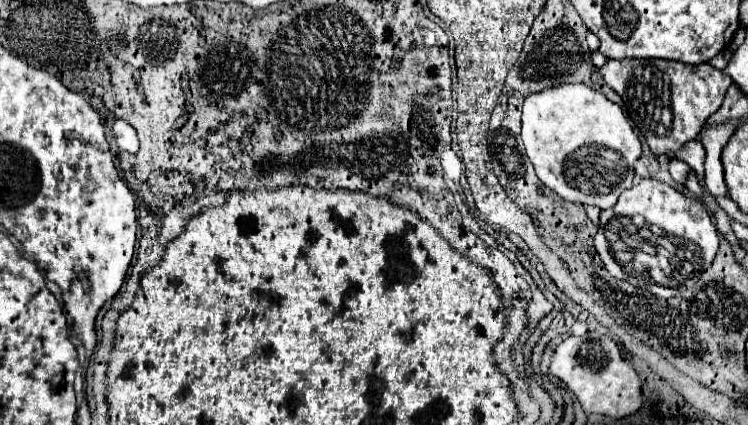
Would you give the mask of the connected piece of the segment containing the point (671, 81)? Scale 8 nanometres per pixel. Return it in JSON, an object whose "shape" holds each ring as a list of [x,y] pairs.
{"shape":[[[642,58],[606,60],[600,74],[622,98],[632,122],[644,134],[656,156],[676,152],[684,142],[698,138],[700,126],[722,106],[724,94],[732,84],[730,76],[724,76],[722,70],[716,70],[710,64],[686,66],[682,62],[662,60],[642,62]]]}

